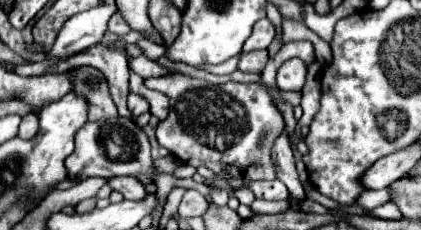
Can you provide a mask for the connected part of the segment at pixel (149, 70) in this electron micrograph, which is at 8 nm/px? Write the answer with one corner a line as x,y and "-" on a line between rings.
138,56
138,58
132,58
128,62
130,66
130,72
136,72
138,76
166,76
166,74
174,74
170,68
166,66
160,66
158,62
152,62
144,56

